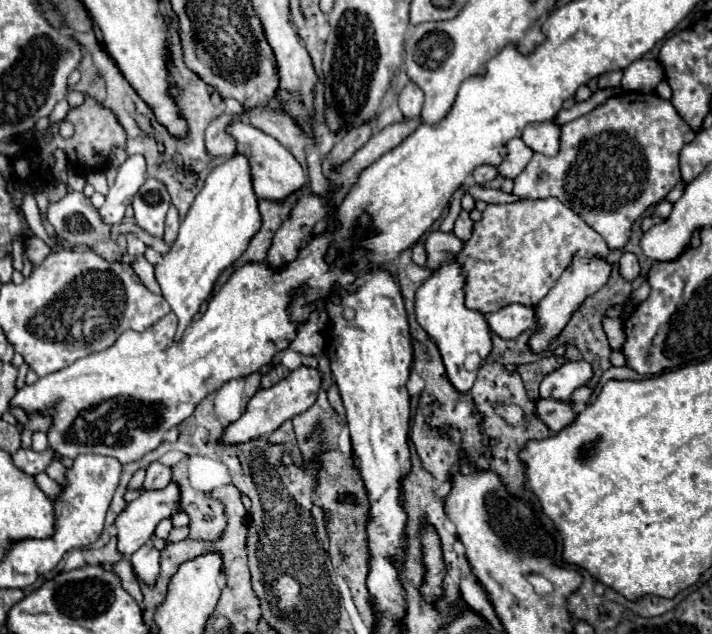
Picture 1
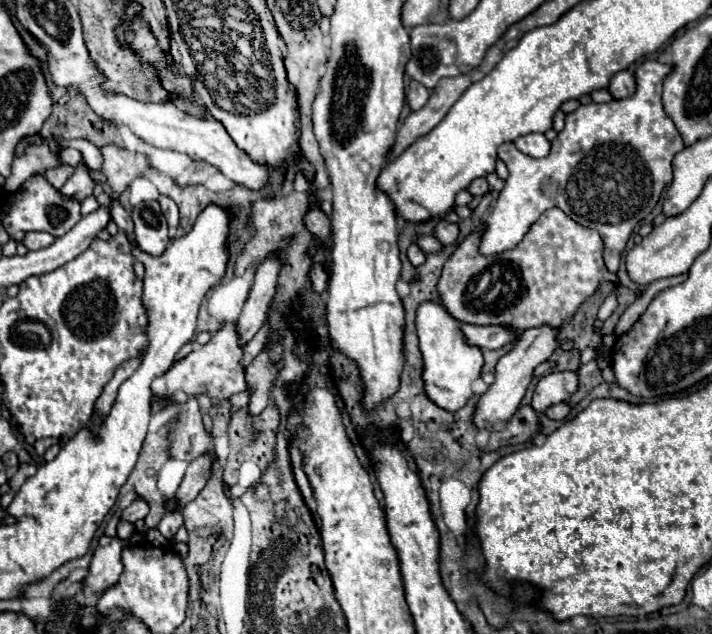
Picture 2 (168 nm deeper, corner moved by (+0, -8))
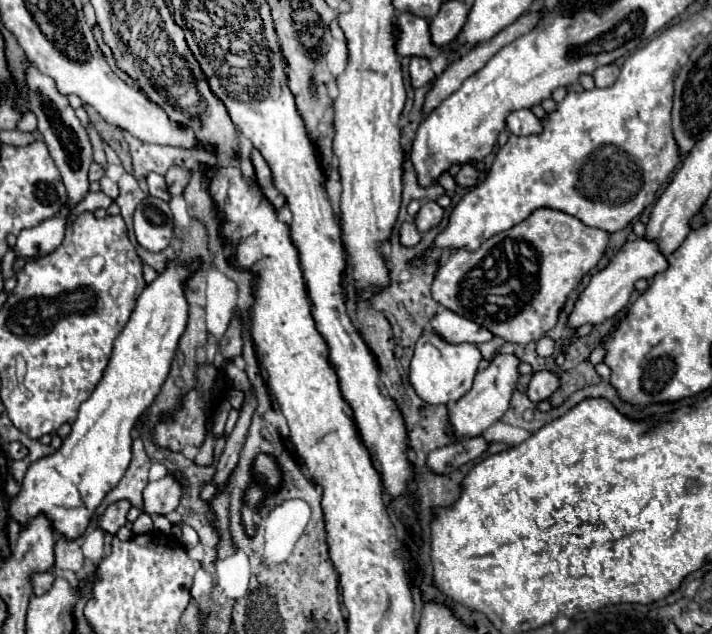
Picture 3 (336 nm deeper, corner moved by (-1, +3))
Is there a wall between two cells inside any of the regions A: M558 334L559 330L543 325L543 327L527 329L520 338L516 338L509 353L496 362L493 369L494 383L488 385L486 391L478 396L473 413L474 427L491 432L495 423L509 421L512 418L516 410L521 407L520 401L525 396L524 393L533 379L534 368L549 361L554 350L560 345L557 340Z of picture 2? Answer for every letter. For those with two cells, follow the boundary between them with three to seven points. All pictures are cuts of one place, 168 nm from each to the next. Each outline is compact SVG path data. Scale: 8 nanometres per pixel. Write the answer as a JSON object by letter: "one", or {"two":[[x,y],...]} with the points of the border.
{"A":"one"}

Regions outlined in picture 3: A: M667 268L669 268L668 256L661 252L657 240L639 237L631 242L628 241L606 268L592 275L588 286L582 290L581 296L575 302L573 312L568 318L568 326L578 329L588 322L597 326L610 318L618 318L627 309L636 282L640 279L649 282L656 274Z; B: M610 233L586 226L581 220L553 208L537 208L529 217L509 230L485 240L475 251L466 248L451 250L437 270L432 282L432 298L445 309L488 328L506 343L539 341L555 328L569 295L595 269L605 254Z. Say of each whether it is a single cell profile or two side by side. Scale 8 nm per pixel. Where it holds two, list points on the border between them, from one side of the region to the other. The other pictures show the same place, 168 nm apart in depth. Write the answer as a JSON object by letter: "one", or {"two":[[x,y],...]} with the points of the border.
{"A":"one","B":"one"}

